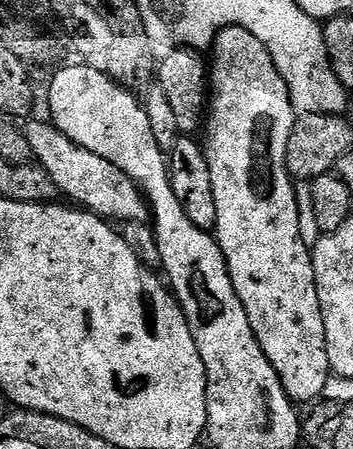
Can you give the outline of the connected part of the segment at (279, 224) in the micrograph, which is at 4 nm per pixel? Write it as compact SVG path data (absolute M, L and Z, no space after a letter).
M225 27L216 35L216 42L210 48L211 71L210 71L210 110L206 115L206 131L208 127L208 136L202 139L204 156L210 165L210 181L214 185L214 201L218 208L218 221L214 228L216 241L219 243L224 260L228 263L228 272L232 278L234 289L246 309L246 317L250 321L250 329L254 329L254 337L258 345L262 345L262 353L274 365L274 373L282 381L282 389L291 397L293 404L308 403L312 405L321 398L320 395L328 387L330 372L328 369L328 358L326 357L326 325L322 325L322 309L318 305L318 289L314 281L314 265L312 264L312 253L309 244L304 244L304 239L300 236L300 203L296 200L296 187L291 175L288 174L286 165L286 145L290 141L290 129L294 129L298 115L292 109L292 98L288 92L286 81L278 73L278 69L272 60L272 54L266 49L254 33L250 33L241 27Z

